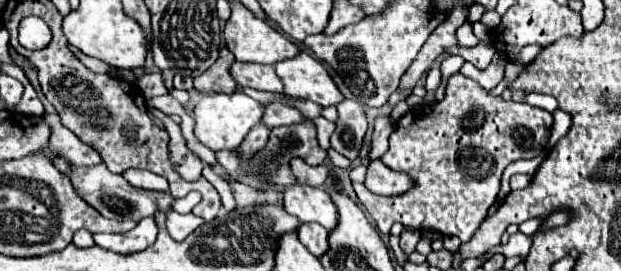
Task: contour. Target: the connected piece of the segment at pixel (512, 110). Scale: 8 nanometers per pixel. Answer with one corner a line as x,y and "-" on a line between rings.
454,74
448,80
448,90
444,100
436,104
424,104
416,110
408,110
396,130
390,134
390,148
382,156
382,162
388,168
398,172
406,172
412,178
412,188
402,196
378,196
370,192
364,184
353,182
353,189
358,200
374,218
380,232
388,234
394,222
400,222
414,230
432,230
444,236
457,236
462,243
468,242
480,222
486,218
488,208
494,204
500,188
500,178
504,168
514,160
536,158
540,150
544,150
550,138
550,124
554,122
550,112
544,112
526,102
506,102
502,96
492,96
478,82
464,78
462,74

